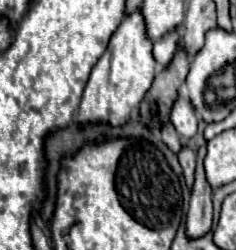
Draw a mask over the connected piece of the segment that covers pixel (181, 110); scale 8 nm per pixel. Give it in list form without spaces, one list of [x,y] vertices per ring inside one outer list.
[[[178,96],[178,100],[174,102],[172,106],[172,112],[170,112],[170,120],[176,128],[176,132],[182,136],[182,138],[190,138],[196,134],[196,128],[198,128],[198,114],[192,106],[192,102],[184,96]]]

